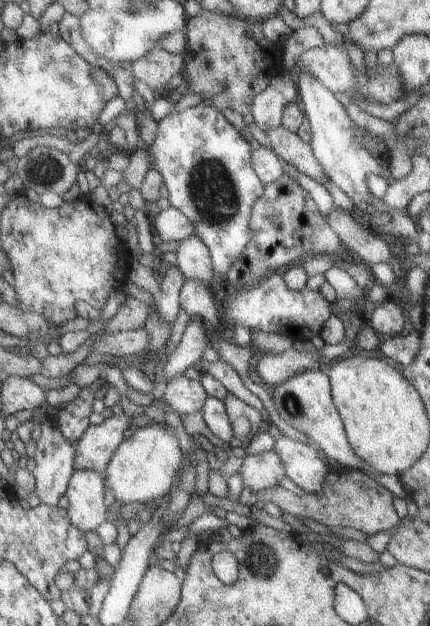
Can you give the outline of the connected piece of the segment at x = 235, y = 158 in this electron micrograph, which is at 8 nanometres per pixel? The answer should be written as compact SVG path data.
M207 102L195 106L191 109L187 109L183 113L174 112L168 117L165 117L159 122L159 128L157 131L157 138L155 143L150 147L147 147L150 152L154 166L166 180L166 185L170 191L169 200L172 206L181 209L193 222L196 224L198 233L207 246L211 249L212 257L215 263L216 272L223 276L224 285L227 285L228 274L232 271L232 268L236 265L237 259L244 254L245 249L252 243L252 230L250 229L250 223L252 222L253 207L256 206L256 202L265 194L266 184L260 179L260 176L256 173L256 169L252 167L252 158L254 155L253 145L251 145L249 139L243 138L243 130L239 127L235 127L227 117L223 114L223 110L219 110L216 106L208 104Z

